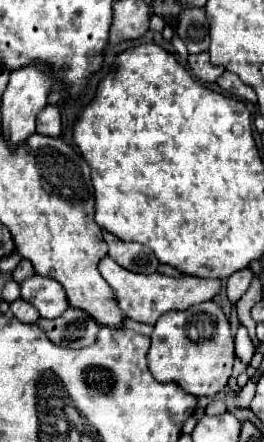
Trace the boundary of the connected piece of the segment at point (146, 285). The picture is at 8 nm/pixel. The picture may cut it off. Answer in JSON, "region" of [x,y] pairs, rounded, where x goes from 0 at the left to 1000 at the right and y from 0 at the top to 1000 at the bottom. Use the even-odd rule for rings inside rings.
{"region":[[[417,581],[379,586],[371,613],[394,627],[394,636],[417,645],[417,654],[432,658],[439,686],[447,686],[455,704],[470,708],[470,717],[500,722],[500,726],[530,726],[530,731],[568,731],[568,735],[583,735],[598,726],[598,717],[614,717],[636,704],[697,704],[720,690],[795,681],[833,658],[826,631],[758,631],[758,627],[659,631],[659,627],[636,627],[614,618],[568,618],[568,622],[500,618],[485,609],[462,609]]]}

